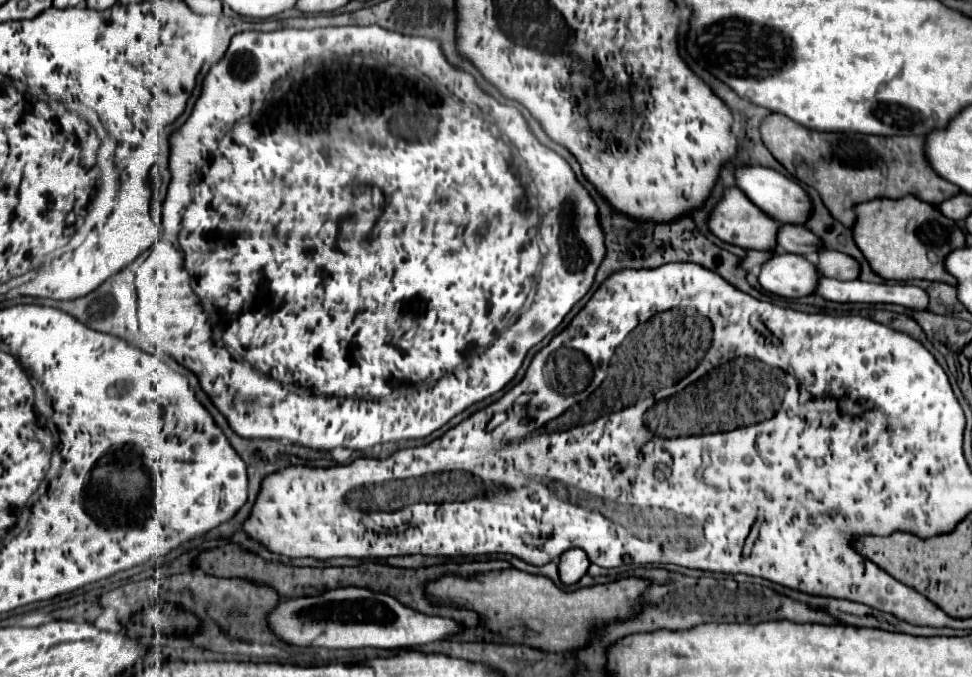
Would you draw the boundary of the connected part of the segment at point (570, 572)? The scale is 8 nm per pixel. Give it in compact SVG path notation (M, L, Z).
M570 548L560 556L558 568L560 568L560 580L564 584L576 584L586 572L588 572L590 560L584 550Z

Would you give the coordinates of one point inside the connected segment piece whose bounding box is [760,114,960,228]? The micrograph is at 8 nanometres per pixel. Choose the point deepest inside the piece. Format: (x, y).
(845, 168)

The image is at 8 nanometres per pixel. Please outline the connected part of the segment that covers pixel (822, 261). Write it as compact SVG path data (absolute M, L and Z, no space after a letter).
M822 250L816 260L816 268L820 276L836 278L836 280L856 280L858 278L858 262L848 254L836 250Z

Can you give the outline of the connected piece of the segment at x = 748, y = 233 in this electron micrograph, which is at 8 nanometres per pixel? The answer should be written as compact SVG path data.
M724 188L722 200L714 206L710 218L708 218L708 228L714 236L718 236L720 240L740 246L744 250L748 248L756 248L756 250L774 250L774 230L778 230L778 222L772 220L768 214L764 214L762 210L758 210L758 206L754 206L746 194L742 194L742 190L738 188Z

